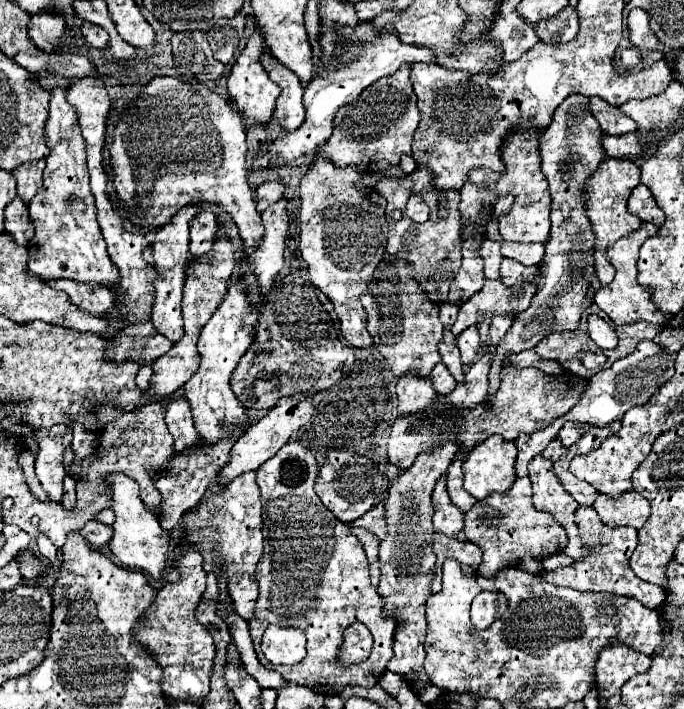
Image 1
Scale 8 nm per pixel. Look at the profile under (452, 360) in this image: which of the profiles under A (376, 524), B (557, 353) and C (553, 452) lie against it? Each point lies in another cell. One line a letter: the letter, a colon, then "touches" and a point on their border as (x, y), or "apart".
A: apart
B: apart
C: apart

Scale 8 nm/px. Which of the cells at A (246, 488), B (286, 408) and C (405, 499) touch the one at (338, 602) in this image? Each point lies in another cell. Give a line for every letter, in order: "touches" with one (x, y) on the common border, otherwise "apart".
A: touches (262, 545)
B: touches (274, 454)
C: touches (383, 607)

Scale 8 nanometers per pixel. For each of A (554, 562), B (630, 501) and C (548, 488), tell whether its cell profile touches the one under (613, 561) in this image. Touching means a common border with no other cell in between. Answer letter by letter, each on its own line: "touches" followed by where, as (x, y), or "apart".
A: touches (559, 567)
B: touches (611, 525)
C: touches (581, 537)

